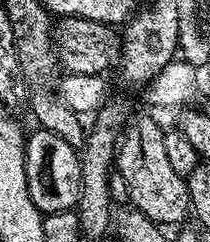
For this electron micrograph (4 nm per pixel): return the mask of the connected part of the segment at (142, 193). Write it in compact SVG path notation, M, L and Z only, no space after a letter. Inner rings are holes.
M140 118L132 127L130 126L119 143L114 166L126 180L131 205L157 224L180 222L187 215L189 217L188 184L170 165L164 139L165 127L160 127L152 118Z

